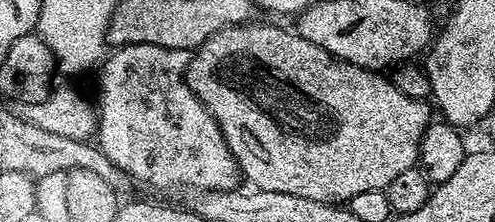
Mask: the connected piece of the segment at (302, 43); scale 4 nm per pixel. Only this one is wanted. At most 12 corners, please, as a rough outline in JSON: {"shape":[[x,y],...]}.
{"shape":[[251,20],[186,83],[255,190],[349,204],[432,121],[385,73]]}

